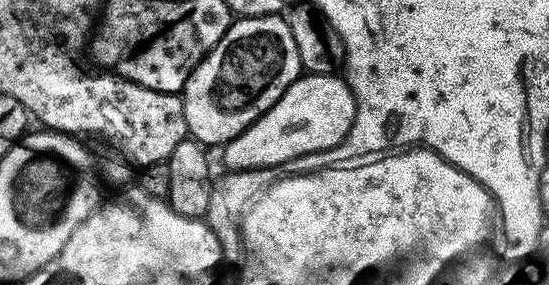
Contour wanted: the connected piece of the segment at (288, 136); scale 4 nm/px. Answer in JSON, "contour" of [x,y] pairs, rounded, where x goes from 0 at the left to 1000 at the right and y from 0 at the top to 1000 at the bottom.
{"contour":[[[599,253],[545,263],[486,393],[474,400],[463,435],[454,435],[403,523],[406,593],[423,604],[499,596],[505,575],[519,582],[532,554],[608,519],[627,498],[647,414],[645,333],[621,263]]]}

